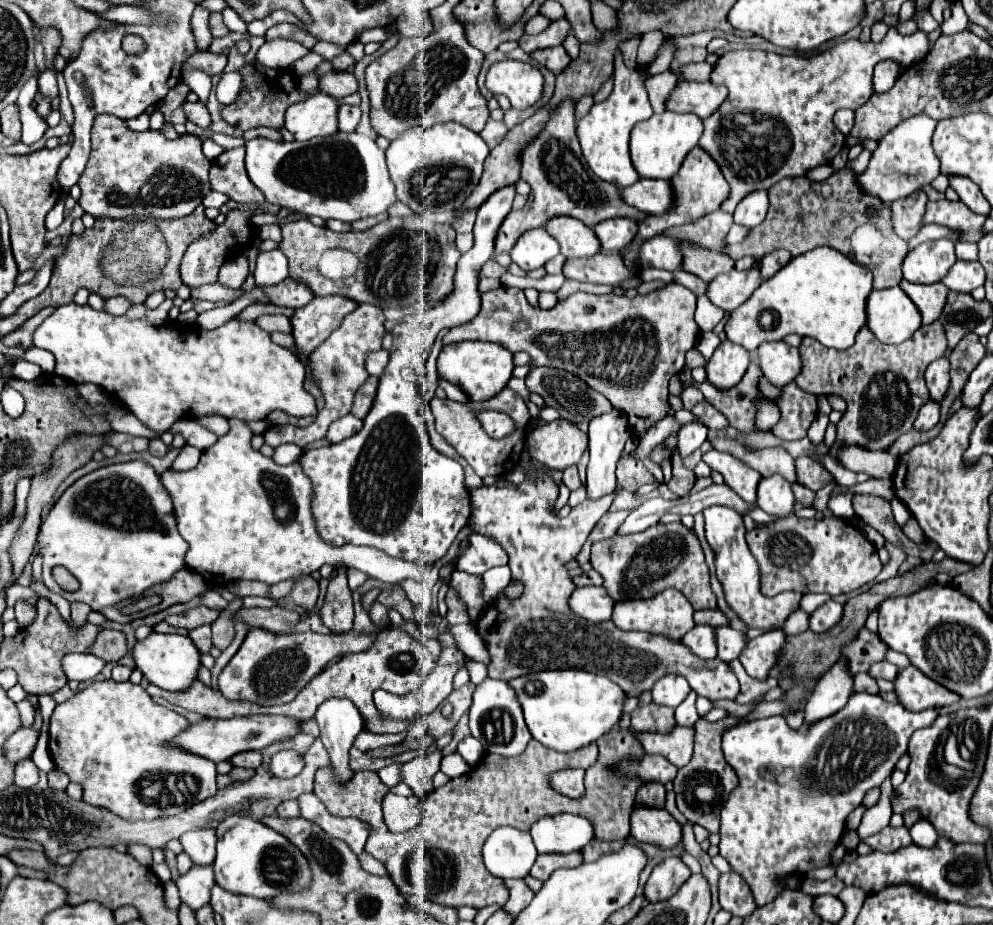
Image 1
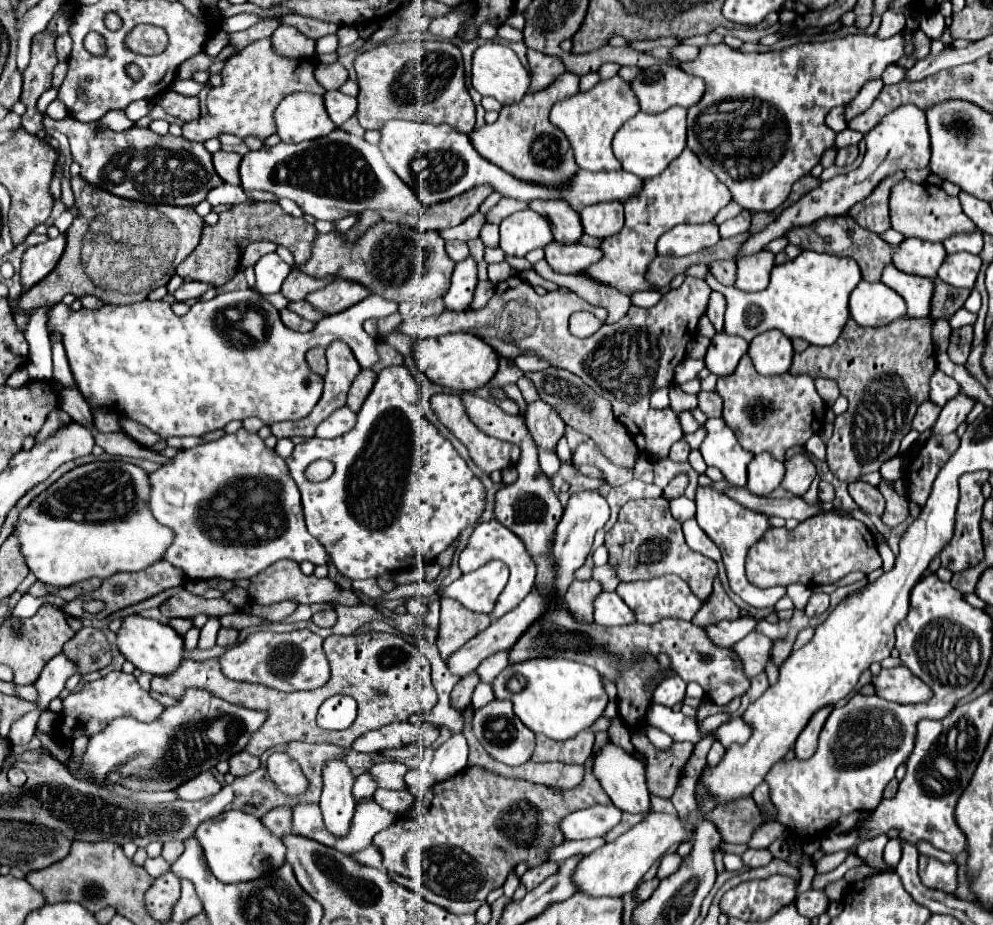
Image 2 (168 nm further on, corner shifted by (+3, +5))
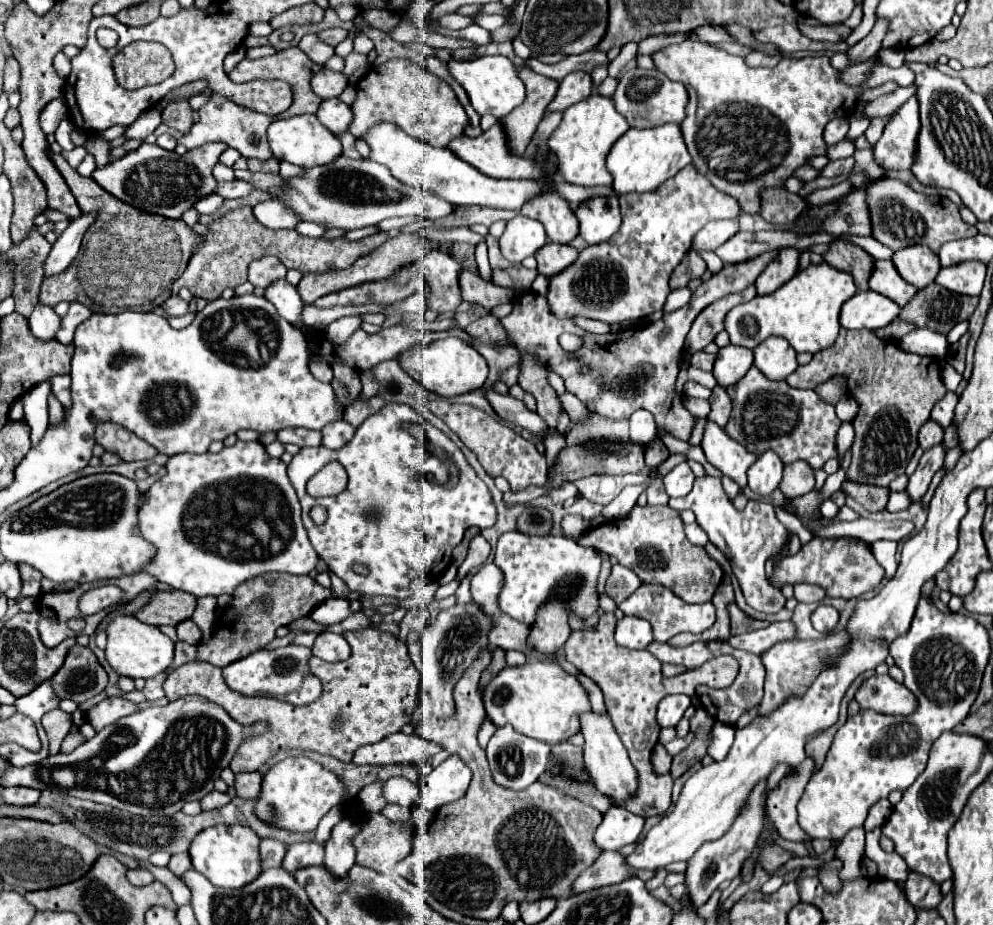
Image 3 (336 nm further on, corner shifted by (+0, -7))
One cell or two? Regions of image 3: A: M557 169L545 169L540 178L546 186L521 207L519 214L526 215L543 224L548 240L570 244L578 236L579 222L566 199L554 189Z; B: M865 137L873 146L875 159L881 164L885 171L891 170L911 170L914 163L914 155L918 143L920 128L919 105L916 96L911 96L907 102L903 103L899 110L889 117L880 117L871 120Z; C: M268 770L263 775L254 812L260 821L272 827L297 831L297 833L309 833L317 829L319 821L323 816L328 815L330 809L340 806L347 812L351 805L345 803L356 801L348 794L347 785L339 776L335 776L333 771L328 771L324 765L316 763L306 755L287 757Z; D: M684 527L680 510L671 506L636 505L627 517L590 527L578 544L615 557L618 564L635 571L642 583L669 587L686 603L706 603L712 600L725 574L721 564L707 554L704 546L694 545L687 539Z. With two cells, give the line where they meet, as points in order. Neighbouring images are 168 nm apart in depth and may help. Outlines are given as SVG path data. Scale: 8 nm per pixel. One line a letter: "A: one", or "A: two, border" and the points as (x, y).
A: one
B: two, border (889, 117), (881, 132), (874, 146)
C: one
D: one

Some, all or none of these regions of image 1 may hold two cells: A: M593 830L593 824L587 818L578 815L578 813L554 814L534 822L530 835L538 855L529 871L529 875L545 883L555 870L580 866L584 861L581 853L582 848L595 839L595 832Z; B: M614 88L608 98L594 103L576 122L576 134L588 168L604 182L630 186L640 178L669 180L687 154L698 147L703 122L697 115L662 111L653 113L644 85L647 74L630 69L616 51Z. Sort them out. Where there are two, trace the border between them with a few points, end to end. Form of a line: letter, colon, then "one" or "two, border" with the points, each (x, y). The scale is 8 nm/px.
A: two, border (580, 852), (576, 850), (568, 853), (546, 852), (538, 854)
B: two, border (653, 114), (639, 121), (629, 132), (629, 157), (634, 170), (640, 177)

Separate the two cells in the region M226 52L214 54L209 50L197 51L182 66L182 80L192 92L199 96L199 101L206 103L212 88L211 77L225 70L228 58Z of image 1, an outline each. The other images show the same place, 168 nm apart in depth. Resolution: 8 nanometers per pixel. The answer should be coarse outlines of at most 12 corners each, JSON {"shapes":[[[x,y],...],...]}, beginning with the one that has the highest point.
{"shapes":[[[197,51],[182,69],[200,68],[209,76],[221,74],[226,52]],[[200,68],[182,69],[182,80],[199,101],[206,103],[212,88]]]}

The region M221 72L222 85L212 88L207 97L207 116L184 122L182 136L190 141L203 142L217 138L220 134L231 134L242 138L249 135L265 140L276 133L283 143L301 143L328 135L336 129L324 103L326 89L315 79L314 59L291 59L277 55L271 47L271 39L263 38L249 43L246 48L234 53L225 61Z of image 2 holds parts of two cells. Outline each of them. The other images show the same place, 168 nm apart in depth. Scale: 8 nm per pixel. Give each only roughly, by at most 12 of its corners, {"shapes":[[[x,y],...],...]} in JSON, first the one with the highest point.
{"shapes":[[[271,39],[225,61],[207,116],[182,136],[265,140],[291,93],[324,95],[314,59],[277,55]],[[291,93],[275,109],[276,134],[301,143],[336,129],[324,96]]]}

